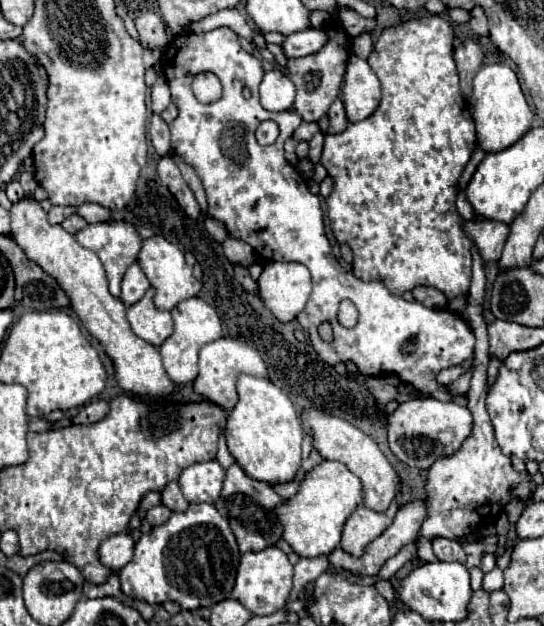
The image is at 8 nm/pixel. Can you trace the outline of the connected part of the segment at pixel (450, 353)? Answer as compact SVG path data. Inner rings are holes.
M217 28L217 30L205 32L205 34L189 32L189 34L177 36L165 52L165 76L167 76L169 88L171 88L171 102L179 110L177 118L169 124L171 146L177 152L177 156L183 158L185 164L193 166L197 176L201 178L205 194L207 194L207 216L223 222L229 236L247 242L259 258L301 262L309 268L309 272L313 276L313 292L309 296L305 310L299 312L297 322L309 334L311 346L319 354L319 358L323 358L323 362L327 362L329 366L335 366L337 362L343 362L343 364L353 362L365 376L395 374L403 382L415 386L423 394L431 394L439 400L451 400L453 396L449 392L445 392L445 386L441 386L435 380L435 374L443 368L461 364L463 360L467 360L467 354L473 354L473 348L475 348L473 330L459 314L455 314L447 308L443 308L443 310L425 308L423 304L419 304L415 300L407 302L401 296L391 294L381 280L363 282L363 280L355 278L353 272L347 272L345 268L339 266L339 262L335 260L335 256L331 252L331 244L325 236L323 210L321 210L319 198L309 192L305 178L283 156L283 142L285 142L285 138L293 136L293 132L301 124L301 118L295 110L293 112L269 112L259 104L257 88L263 80L263 74L265 74L265 70L263 70L261 60L241 48L237 34L231 28ZM199 72L213 72L219 76L219 80L223 82L223 98L219 102L213 102L213 104L197 102L197 98L191 92L191 80ZM243 88L251 90L251 98L243 96ZM263 120L275 120L281 130L277 142L271 146L261 146L255 140L255 130ZM345 298L349 298L357 306L359 322L355 328L345 328L337 320L339 302ZM323 322L329 322L333 328L333 336L335 336L333 344L325 344L317 334L317 328ZM413 334L417 336L417 350L413 354L405 356L405 354L401 354L401 344Z

